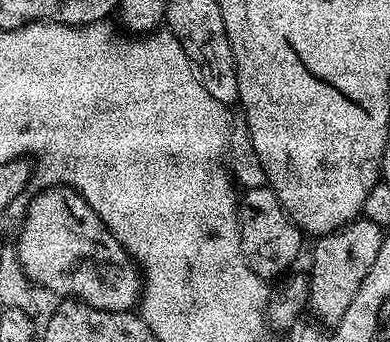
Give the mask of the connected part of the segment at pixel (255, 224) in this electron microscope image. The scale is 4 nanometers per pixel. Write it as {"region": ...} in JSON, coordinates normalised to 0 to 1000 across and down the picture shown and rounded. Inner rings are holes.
{"region":[[[690,541],[636,547],[618,561],[610,588],[610,667],[621,737],[646,798],[656,798],[669,816],[703,822],[751,784],[744,778],[762,763],[764,743],[774,734],[779,681],[736,635],[731,611]]]}

